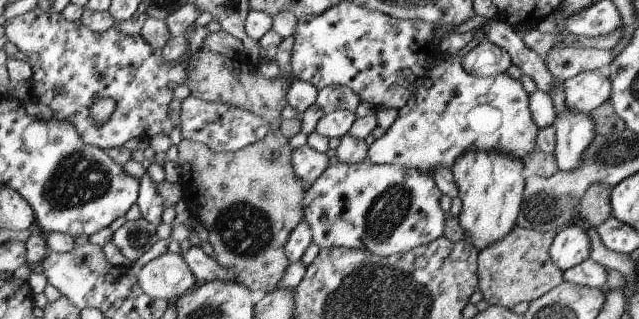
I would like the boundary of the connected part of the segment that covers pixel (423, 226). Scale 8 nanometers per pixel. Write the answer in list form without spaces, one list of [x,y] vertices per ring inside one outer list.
[[[367,159],[353,164],[336,162],[305,190],[302,220],[310,228],[312,243],[319,248],[363,249],[388,257],[428,245],[443,235],[446,214],[440,210],[440,196],[427,173],[374,165]]]

